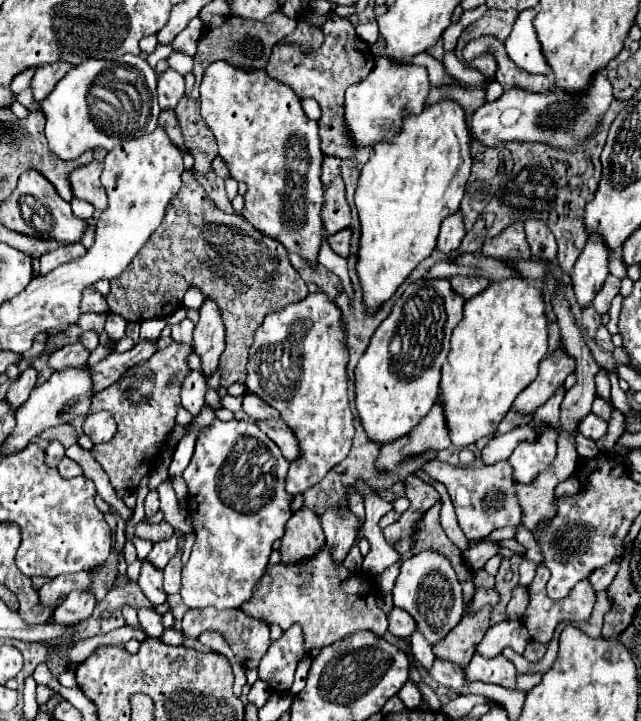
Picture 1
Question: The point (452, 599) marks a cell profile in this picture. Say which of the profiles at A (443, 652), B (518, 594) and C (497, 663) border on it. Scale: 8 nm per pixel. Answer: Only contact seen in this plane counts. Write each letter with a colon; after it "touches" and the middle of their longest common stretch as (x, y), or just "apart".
A: touches (451, 630)
B: apart
C: apart

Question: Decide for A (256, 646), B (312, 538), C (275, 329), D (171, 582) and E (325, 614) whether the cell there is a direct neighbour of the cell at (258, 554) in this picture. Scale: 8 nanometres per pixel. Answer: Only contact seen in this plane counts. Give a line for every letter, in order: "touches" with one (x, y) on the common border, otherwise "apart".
A: touches (215, 608)
B: touches (285, 525)
C: touches (285, 481)
D: touches (180, 578)
E: touches (255, 587)

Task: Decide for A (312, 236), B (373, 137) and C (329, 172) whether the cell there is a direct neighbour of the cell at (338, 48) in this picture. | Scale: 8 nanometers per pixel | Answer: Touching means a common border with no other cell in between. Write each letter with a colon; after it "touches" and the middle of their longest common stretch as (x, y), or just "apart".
A: touches (284, 83)
B: touches (344, 102)
C: touches (334, 156)

